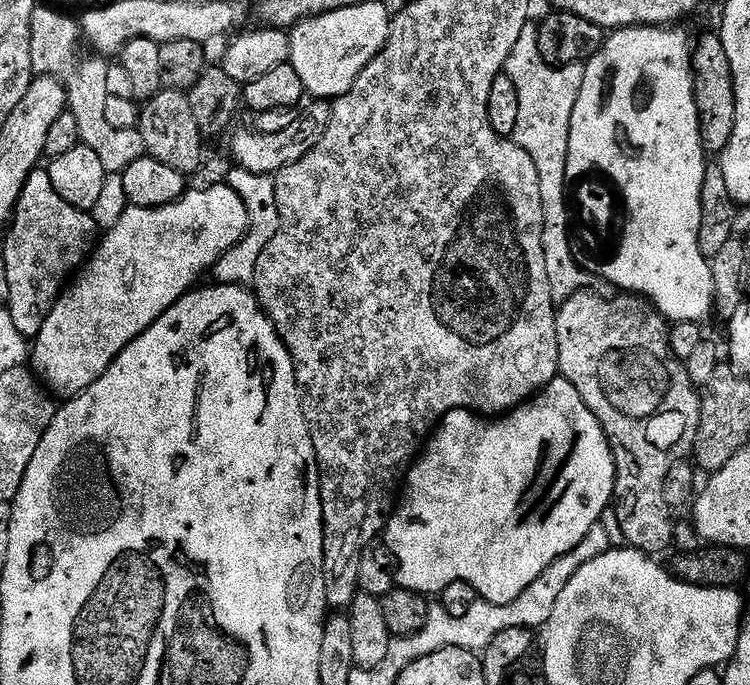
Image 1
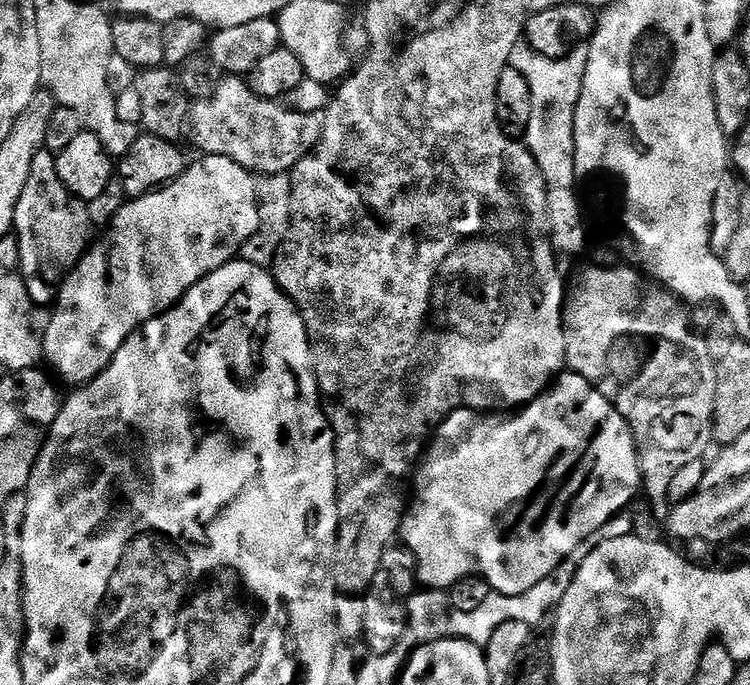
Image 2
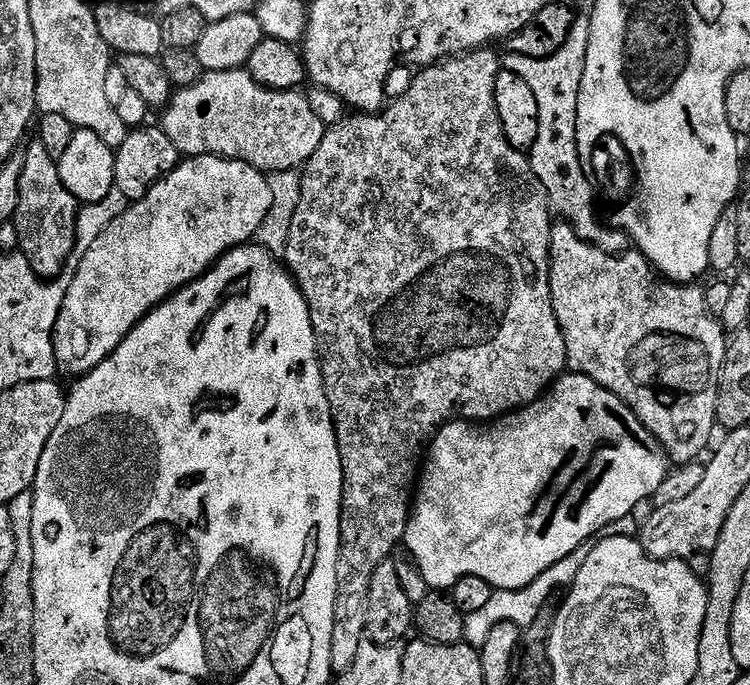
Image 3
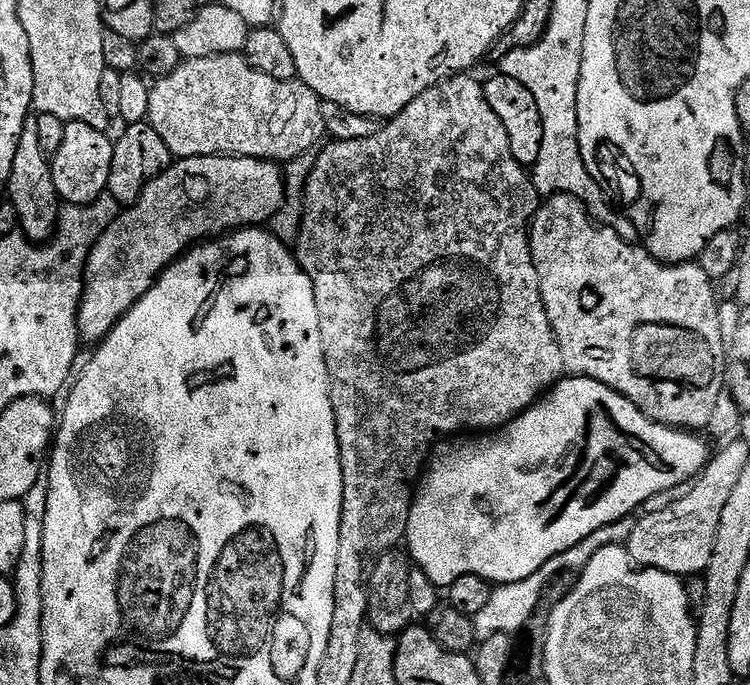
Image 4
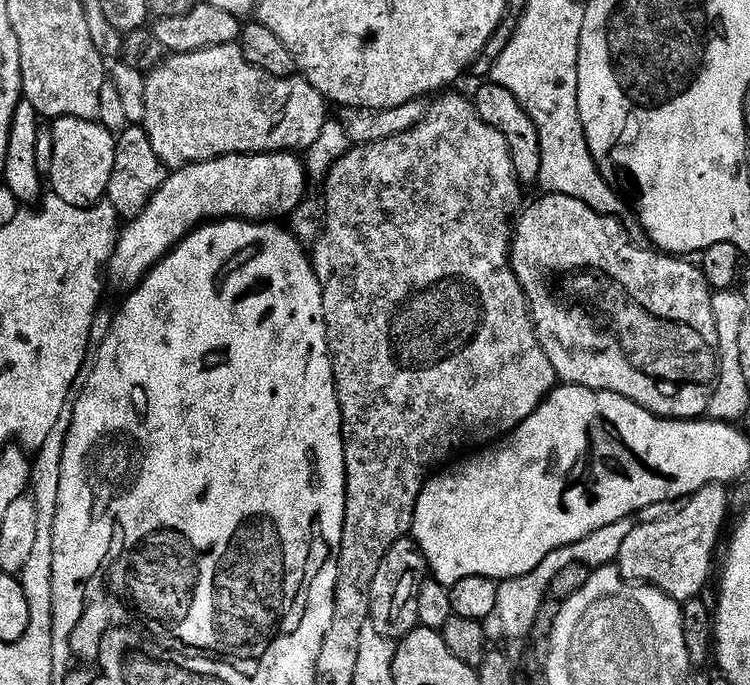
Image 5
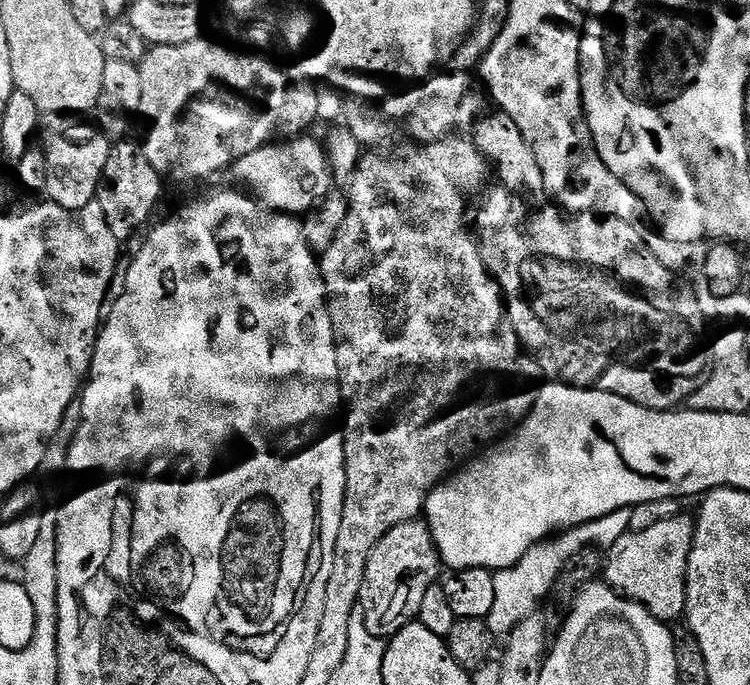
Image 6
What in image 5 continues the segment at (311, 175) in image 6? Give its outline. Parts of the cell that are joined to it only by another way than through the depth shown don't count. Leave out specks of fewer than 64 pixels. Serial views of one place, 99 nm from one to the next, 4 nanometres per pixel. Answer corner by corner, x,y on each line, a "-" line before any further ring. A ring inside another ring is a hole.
257,152
246,156
220,156
216,160
207,160
201,164
187,164
184,168
177,168
167,177
167,179
165,179
163,186
154,194
154,198
150,198
146,210
142,210
142,214
138,214
133,220
129,220
123,225
122,231
119,233
116,241
116,249
112,255
112,260
109,262
106,269
107,279
110,281
111,287
113,284
116,288
124,288
123,290
135,289
136,285
144,281
144,277
148,275
149,270
153,268
161,258
168,255
177,244
181,244
182,241
184,241
193,230
200,227
201,224
207,224
218,220
272,222
277,218
280,218
276,216
284,216
284,218
291,217
293,210
306,199
307,192
304,191
307,190
308,184
310,184
310,177
305,169
305,161
301,159
299,155
291,152

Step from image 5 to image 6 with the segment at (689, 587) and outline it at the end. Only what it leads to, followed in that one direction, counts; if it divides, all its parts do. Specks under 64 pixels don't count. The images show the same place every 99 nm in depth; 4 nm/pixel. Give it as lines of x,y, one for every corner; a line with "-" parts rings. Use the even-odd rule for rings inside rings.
668,516
665,520
660,520
657,524
652,524
649,528
644,528
641,532
629,530
618,542
614,542
612,548
607,549
606,563
602,568
602,576
609,588
613,588
622,596
627,596
629,600
636,600
640,604
645,604
654,614
654,618
665,622
673,622
685,615
686,606
686,586
684,581
688,579
688,563
690,562
690,550
694,542
694,530
696,525
693,517
689,516

